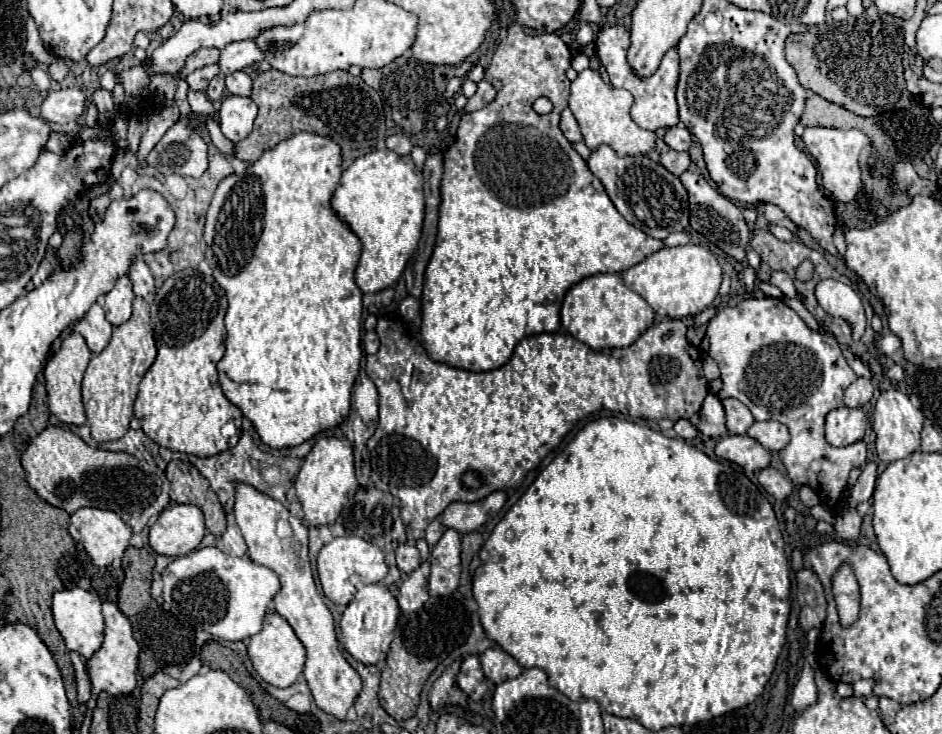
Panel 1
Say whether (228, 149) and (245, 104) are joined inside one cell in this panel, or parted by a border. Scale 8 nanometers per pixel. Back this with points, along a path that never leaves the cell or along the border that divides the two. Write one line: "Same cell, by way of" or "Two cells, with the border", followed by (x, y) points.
Two cells, with the border (217, 117), (218, 124), (220, 125), (223, 135), (225, 135), (227, 139), (230, 139), (231, 141), (233, 141), (233, 143), (236, 144)

